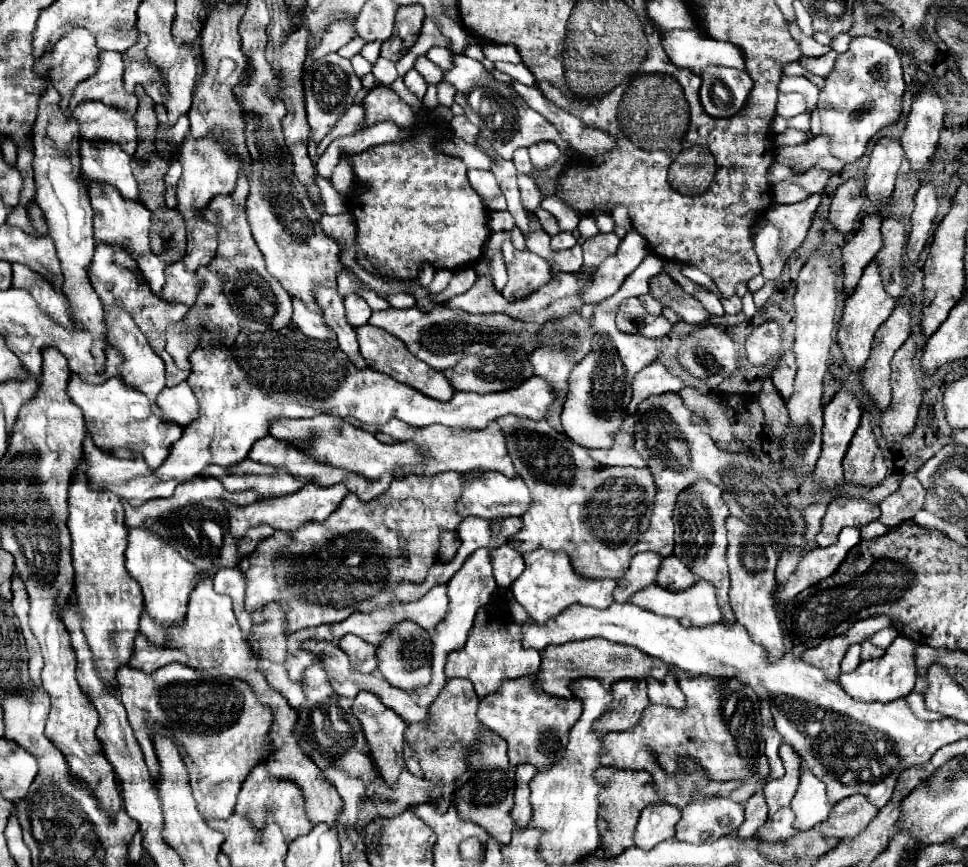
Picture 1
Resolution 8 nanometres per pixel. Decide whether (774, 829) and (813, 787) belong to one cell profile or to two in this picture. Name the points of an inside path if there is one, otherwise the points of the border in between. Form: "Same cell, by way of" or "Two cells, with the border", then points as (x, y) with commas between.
Two cells, with the border (798, 832), (796, 828), (793, 828), (794, 812), (791, 810), (790, 805), (793, 796), (797, 793), (800, 769), (803, 764)

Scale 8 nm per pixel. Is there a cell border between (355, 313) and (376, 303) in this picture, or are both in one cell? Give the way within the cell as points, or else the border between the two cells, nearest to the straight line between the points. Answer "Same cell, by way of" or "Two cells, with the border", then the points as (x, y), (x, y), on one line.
Two cells, with the border (356, 293), (359, 296), (361, 296), (361, 298), (363, 298), (365, 302), (367, 302), (369, 308), (371, 308), (373, 312)

